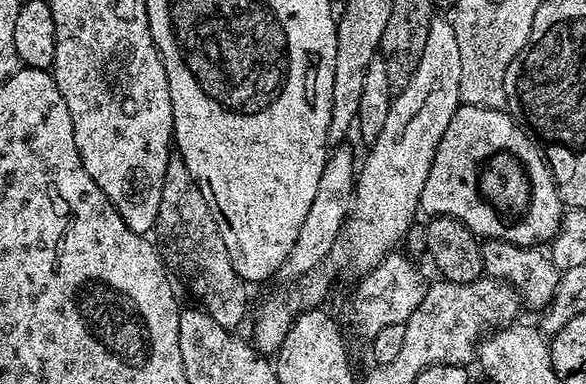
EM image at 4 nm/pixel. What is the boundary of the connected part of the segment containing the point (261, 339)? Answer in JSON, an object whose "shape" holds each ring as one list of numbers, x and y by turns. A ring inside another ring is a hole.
{"shape":[[434,17,430,21,430,33,426,33,426,49,418,63,418,69,410,77,405,87,399,88,393,98,390,109,386,113,386,125,382,125,382,133,371,140,368,156,363,156,356,177,356,195,352,199,352,212,348,215,340,236,334,241,330,253,306,274,291,284,289,291,276,291,260,307,256,315,256,324,252,327,251,342,261,356,275,356,276,350,286,341,286,333,290,333,292,323,301,311,316,309,328,295,336,275,348,271,352,267,353,276,359,277,377,267,384,258,393,254,396,242,412,227,412,218,421,210,420,198,426,185,426,177,430,177,430,165,434,165,434,153,442,141,442,133,446,133,446,125,454,117,454,113,462,106,460,102,460,82,462,81,462,57,458,53,458,37,452,28,451,18]]}

